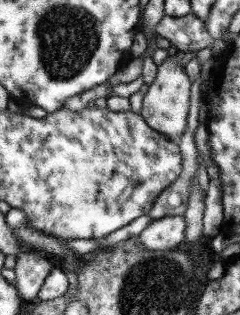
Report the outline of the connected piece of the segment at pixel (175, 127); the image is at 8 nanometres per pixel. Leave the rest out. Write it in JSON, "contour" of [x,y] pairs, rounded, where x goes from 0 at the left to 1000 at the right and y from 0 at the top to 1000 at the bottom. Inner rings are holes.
{"contour":[[[725,175],[696,181],[671,206],[650,210],[646,251],[617,273],[592,308],[583,365],[617,390],[638,416],[663,416],[671,429],[704,441],[742,438],[763,429],[779,397],[779,340],[788,333],[792,257],[771,213],[754,213],[754,190],[729,190]]]}

